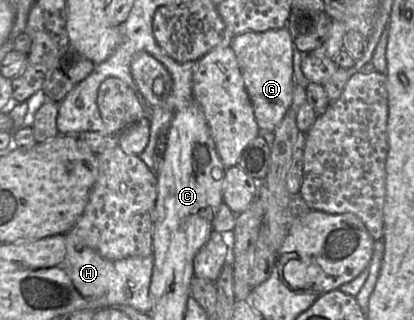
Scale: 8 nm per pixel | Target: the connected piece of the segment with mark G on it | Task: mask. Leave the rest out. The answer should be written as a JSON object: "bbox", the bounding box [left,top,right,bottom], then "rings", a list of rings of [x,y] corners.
{"bbox":[231,28,294,131],"rings":[[[288,28],[270,29],[264,32],[245,32],[235,35],[231,42],[246,91],[252,102],[254,116],[261,130],[274,131],[291,108],[293,88],[294,43]]]}

